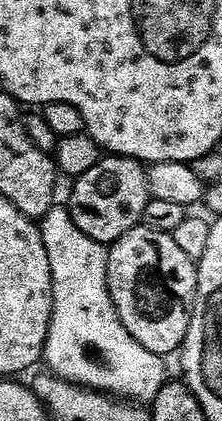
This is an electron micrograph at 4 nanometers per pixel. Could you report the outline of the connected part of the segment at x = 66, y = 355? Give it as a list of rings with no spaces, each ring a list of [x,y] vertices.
[[[64,204],[52,205],[38,225],[52,277],[52,315],[46,332],[43,365],[48,365],[45,367],[59,378],[73,381],[77,377],[76,346],[85,346],[92,354],[107,355],[100,364],[104,371],[99,385],[105,391],[140,404],[151,403],[166,381],[165,359],[142,348],[142,344],[126,332],[106,288],[108,252],[105,243],[90,240],[86,232],[78,232],[78,224],[74,224]]]

